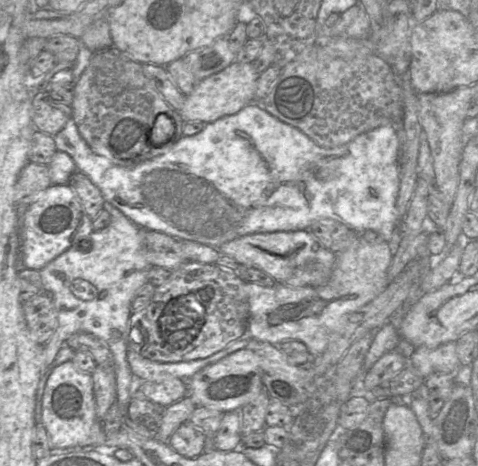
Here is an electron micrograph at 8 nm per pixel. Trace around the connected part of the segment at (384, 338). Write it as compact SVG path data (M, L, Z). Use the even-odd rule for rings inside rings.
M386 323L375 331L373 341L364 359L364 371L369 370L385 353L393 350L410 360L415 348L407 340L401 339L397 329L392 324Z

